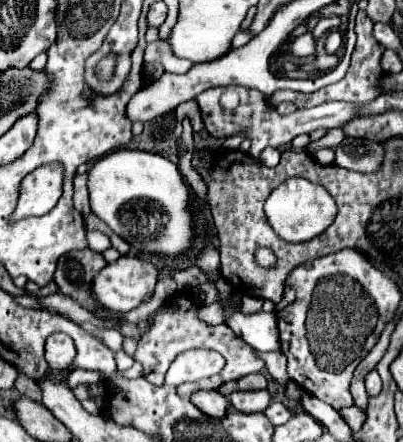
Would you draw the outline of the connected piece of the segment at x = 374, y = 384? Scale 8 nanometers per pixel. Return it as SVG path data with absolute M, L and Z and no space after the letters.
M374 369L374 371L370 371L368 377L366 377L366 391L368 391L370 397L376 397L376 395L380 393L380 389L382 389L382 381L380 381L378 371Z

